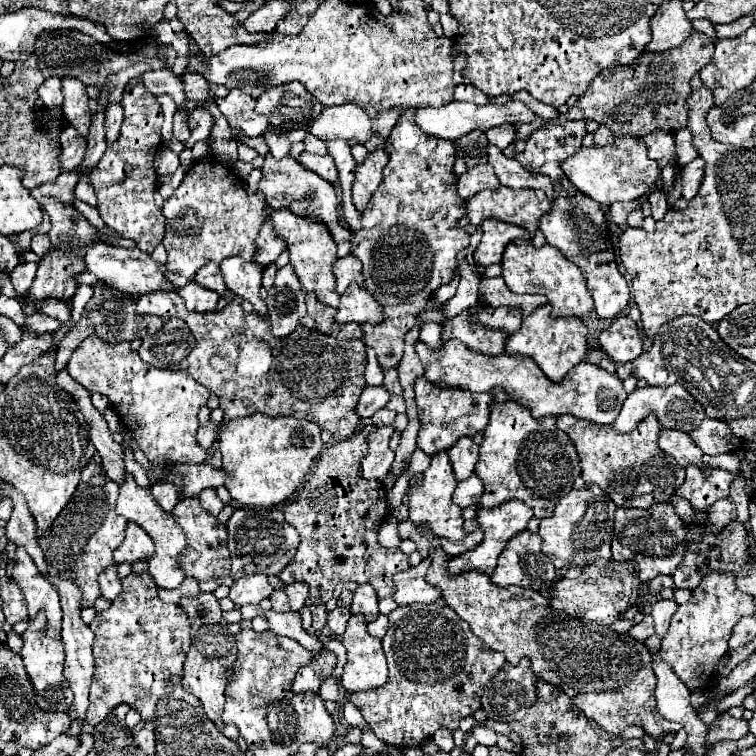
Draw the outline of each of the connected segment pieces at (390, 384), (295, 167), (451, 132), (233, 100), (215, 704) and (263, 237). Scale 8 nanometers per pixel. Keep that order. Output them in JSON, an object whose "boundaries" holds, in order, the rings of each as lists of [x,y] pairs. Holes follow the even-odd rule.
{"boundaries":[[[[392,368],[392,370],[382,370],[384,374],[384,382],[382,386],[386,386],[390,390],[390,394],[402,394],[402,386],[398,382],[398,370]]],[[[266,154],[266,162],[262,166],[262,182],[260,182],[260,192],[264,192],[268,206],[273,209],[288,208],[294,214],[301,217],[308,217],[316,222],[326,224],[326,228],[330,230],[336,246],[338,246],[338,258],[344,258],[350,254],[350,240],[352,234],[346,228],[340,228],[338,224],[338,198],[336,198],[336,190],[330,182],[326,182],[324,178],[320,178],[318,174],[304,168],[300,162],[296,162],[292,156],[286,156],[284,160],[276,160],[272,158],[272,154]],[[307,198],[307,203],[297,204],[296,208],[291,208],[292,202]]],[[[450,102],[446,106],[440,106],[440,108],[434,108],[434,106],[428,106],[428,108],[418,108],[416,110],[416,118],[414,122],[420,126],[422,132],[430,134],[430,136],[436,136],[436,138],[444,138],[444,140],[456,140],[472,130],[482,130],[486,132],[488,128],[492,126],[498,126],[498,124],[504,124],[504,122],[510,122],[510,124],[516,124],[516,122],[532,122],[534,120],[534,112],[522,104],[522,102],[506,102],[502,106],[498,104],[484,104],[484,106],[476,106],[472,102]]],[[[232,90],[226,98],[216,100],[220,112],[226,116],[230,128],[242,130],[244,136],[256,138],[268,128],[268,120],[262,114],[256,114],[256,100],[242,90]]],[[[200,592],[198,598],[182,598],[180,606],[186,610],[192,626],[192,646],[188,652],[188,658],[184,662],[184,678],[182,678],[182,688],[194,694],[208,718],[218,726],[218,730],[236,740],[238,738],[238,728],[224,724],[220,720],[220,698],[224,698],[224,688],[226,688],[226,668],[236,662],[236,650],[234,650],[234,636],[228,632],[228,622],[222,618],[222,610],[214,594]]],[[[266,218],[266,224],[262,226],[262,230],[260,230],[260,234],[258,234],[254,246],[256,246],[256,254],[254,254],[252,260],[258,262],[258,266],[262,266],[262,270],[268,268],[270,264],[274,264],[276,258],[282,254],[284,244],[282,244],[280,238],[274,236],[272,224],[270,224],[268,218]]]]}

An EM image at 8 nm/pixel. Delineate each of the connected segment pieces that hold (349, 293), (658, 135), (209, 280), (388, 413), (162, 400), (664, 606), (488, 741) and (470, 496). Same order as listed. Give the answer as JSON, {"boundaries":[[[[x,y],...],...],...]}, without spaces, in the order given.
{"boundaries":[[[[352,282],[340,296],[340,306],[336,310],[336,322],[358,322],[358,324],[380,324],[382,306],[356,282]]],[[[652,130],[650,134],[642,136],[640,142],[648,150],[648,158],[656,160],[660,170],[668,164],[676,162],[676,148],[674,148],[674,136],[666,130]]],[[[208,262],[202,270],[198,270],[198,274],[194,276],[194,282],[198,286],[214,290],[218,294],[224,294],[224,290],[226,290],[224,280],[220,276],[220,264],[216,264],[216,262]]],[[[382,408],[382,410],[378,410],[378,412],[372,416],[372,422],[374,422],[376,426],[390,426],[390,424],[394,422],[394,416],[396,416],[394,410]]],[[[90,334],[82,342],[82,346],[74,350],[74,354],[66,364],[66,370],[90,394],[100,392],[108,396],[112,406],[118,410],[122,423],[126,428],[130,428],[132,438],[138,442],[140,450],[146,454],[146,458],[152,464],[204,464],[206,462],[208,452],[202,446],[198,446],[196,430],[198,430],[198,410],[206,404],[210,392],[194,378],[190,378],[188,372],[150,366],[138,356],[138,352],[130,348],[130,342],[110,344],[110,342],[102,342],[102,338],[98,338],[96,334]]],[[[658,600],[652,604],[652,618],[654,618],[654,628],[656,628],[656,634],[660,638],[664,638],[666,630],[668,630],[668,624],[670,624],[670,618],[674,616],[674,610],[678,608],[678,604],[674,600]]],[[[476,724],[476,726],[472,728],[472,736],[478,740],[478,744],[484,744],[484,746],[488,746],[488,748],[496,744],[496,732],[490,730],[490,728],[484,726],[484,724]]],[[[472,474],[468,480],[458,482],[456,492],[454,492],[454,496],[452,496],[452,502],[458,504],[460,508],[468,508],[468,506],[478,504],[482,492],[484,492],[482,480],[480,480],[476,474]]]]}

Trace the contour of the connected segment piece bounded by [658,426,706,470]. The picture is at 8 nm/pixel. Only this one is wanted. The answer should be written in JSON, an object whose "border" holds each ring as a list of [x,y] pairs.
{"border":[[[660,426],[660,436],[658,436],[658,446],[676,458],[678,464],[682,466],[698,466],[698,468],[706,468],[702,462],[702,450],[694,444],[694,440],[682,432],[682,430],[666,430]]]}

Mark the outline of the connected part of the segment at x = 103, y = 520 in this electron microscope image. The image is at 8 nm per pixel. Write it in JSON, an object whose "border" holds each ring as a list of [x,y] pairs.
{"border":[[[90,482],[80,484],[74,492],[74,498],[66,504],[66,510],[54,520],[52,530],[42,534],[38,538],[40,548],[44,550],[44,558],[48,564],[50,576],[68,576],[66,580],[72,580],[80,592],[82,602],[80,608],[92,606],[96,598],[100,598],[100,586],[98,586],[98,574],[112,564],[112,552],[122,544],[124,540],[124,528],[126,518],[118,516],[114,512],[118,498],[118,484],[116,482]]]}

